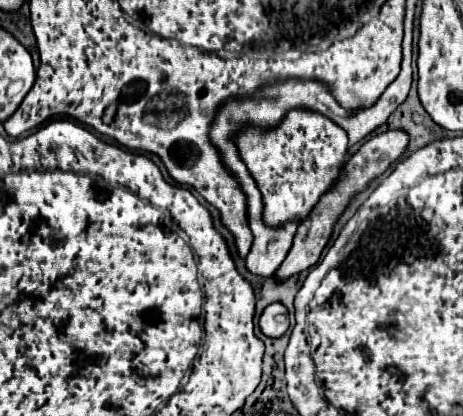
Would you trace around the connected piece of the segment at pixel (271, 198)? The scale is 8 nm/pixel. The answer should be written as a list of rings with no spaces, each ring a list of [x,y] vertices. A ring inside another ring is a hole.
[[[292,108],[282,118],[282,122],[274,128],[260,128],[260,126],[244,126],[232,136],[242,162],[256,178],[260,188],[264,210],[262,220],[270,228],[280,228],[290,220],[304,222],[314,206],[318,204],[320,196],[334,188],[338,182],[340,172],[348,162],[348,134],[330,118],[320,112]],[[330,170],[330,174],[328,174]]]

